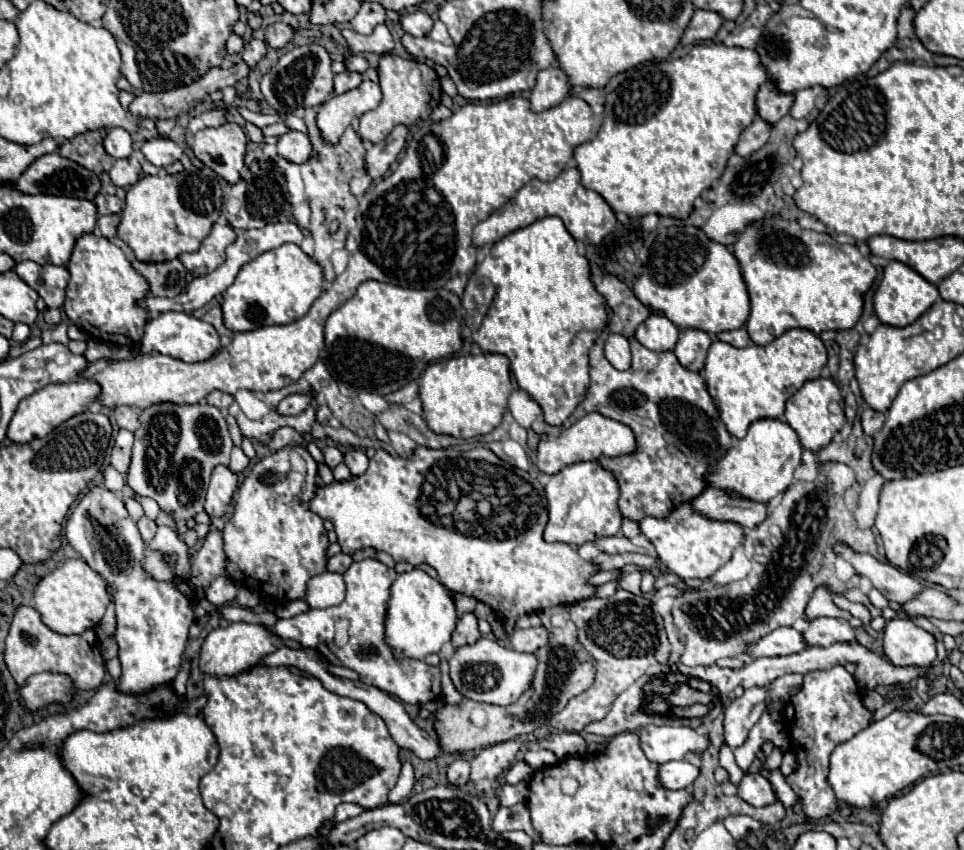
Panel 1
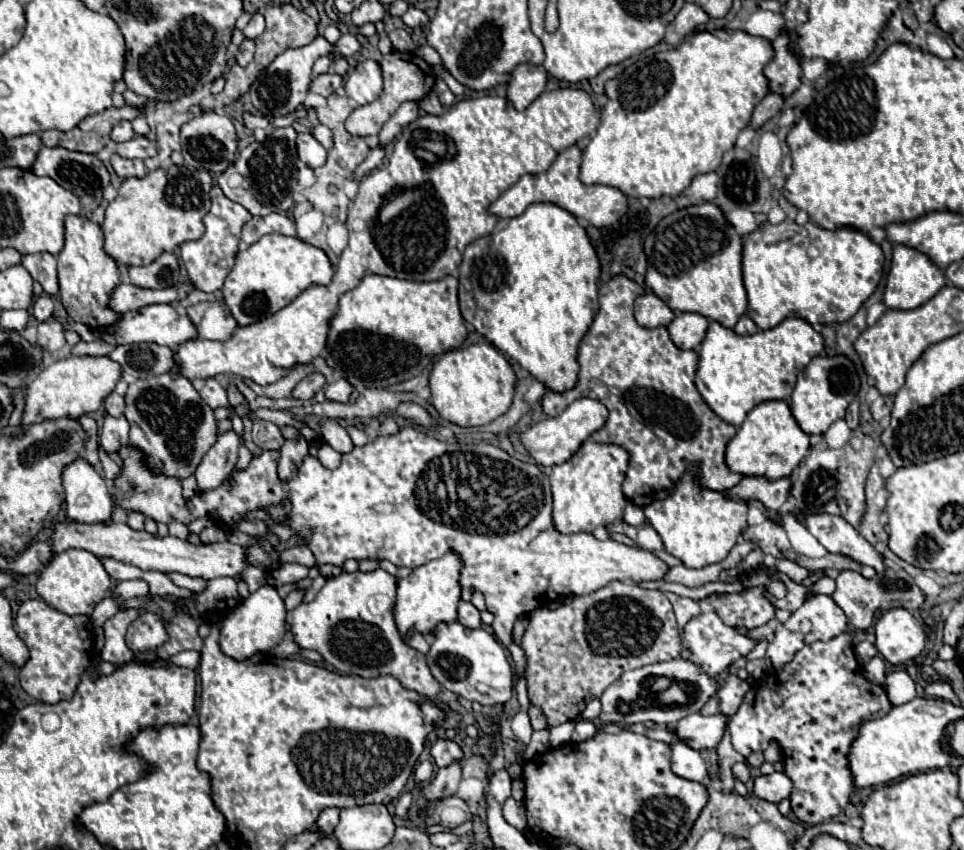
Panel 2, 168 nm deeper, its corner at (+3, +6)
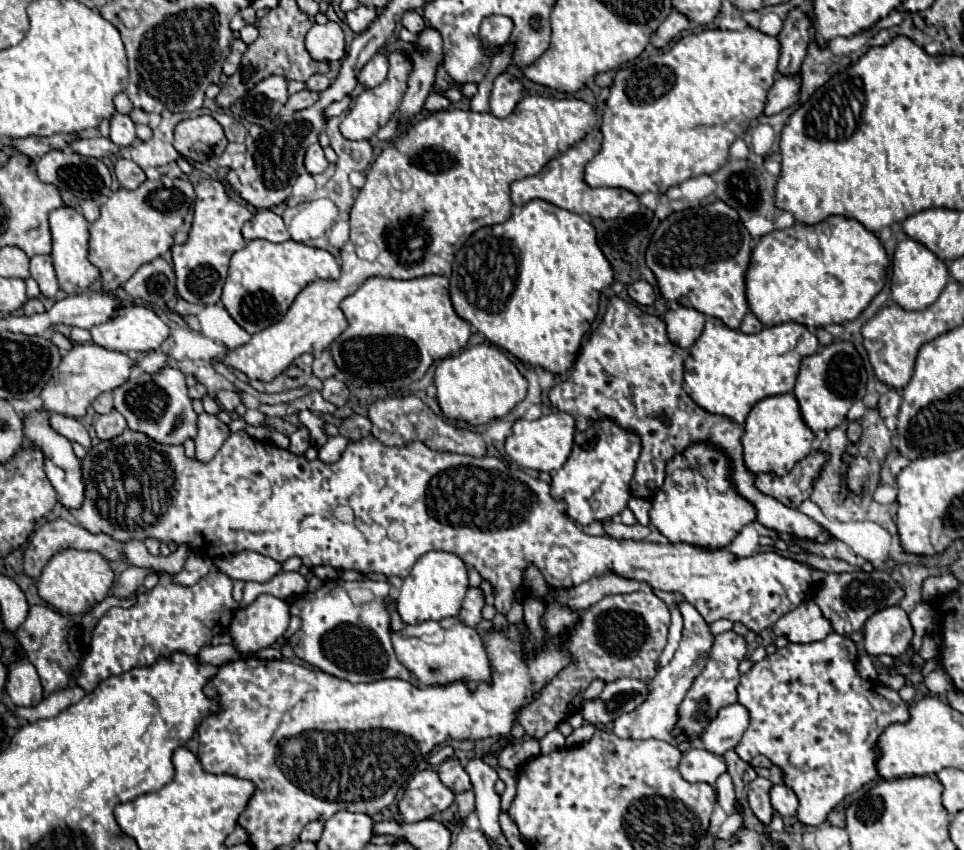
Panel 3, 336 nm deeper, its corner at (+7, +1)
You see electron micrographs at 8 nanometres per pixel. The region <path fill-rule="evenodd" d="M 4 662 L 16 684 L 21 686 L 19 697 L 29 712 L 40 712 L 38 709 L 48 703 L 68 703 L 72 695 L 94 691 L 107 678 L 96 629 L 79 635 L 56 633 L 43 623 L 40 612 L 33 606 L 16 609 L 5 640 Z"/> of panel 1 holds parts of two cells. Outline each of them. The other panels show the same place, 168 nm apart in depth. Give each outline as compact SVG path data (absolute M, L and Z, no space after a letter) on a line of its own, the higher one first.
M33 606L16 609L5 640L4 662L19 686L24 686L31 675L50 672L70 677L75 692L80 694L82 691L82 694L85 694L90 689L98 689L107 678L96 629L84 631L79 635L56 633L43 623L40 612Z
M50 672L31 675L28 682L19 689L21 703L25 706L26 711L29 712L40 712L38 709L40 707L46 707L48 703L68 703L72 695L76 696L77 693L73 688L70 677L61 674L52 674Z

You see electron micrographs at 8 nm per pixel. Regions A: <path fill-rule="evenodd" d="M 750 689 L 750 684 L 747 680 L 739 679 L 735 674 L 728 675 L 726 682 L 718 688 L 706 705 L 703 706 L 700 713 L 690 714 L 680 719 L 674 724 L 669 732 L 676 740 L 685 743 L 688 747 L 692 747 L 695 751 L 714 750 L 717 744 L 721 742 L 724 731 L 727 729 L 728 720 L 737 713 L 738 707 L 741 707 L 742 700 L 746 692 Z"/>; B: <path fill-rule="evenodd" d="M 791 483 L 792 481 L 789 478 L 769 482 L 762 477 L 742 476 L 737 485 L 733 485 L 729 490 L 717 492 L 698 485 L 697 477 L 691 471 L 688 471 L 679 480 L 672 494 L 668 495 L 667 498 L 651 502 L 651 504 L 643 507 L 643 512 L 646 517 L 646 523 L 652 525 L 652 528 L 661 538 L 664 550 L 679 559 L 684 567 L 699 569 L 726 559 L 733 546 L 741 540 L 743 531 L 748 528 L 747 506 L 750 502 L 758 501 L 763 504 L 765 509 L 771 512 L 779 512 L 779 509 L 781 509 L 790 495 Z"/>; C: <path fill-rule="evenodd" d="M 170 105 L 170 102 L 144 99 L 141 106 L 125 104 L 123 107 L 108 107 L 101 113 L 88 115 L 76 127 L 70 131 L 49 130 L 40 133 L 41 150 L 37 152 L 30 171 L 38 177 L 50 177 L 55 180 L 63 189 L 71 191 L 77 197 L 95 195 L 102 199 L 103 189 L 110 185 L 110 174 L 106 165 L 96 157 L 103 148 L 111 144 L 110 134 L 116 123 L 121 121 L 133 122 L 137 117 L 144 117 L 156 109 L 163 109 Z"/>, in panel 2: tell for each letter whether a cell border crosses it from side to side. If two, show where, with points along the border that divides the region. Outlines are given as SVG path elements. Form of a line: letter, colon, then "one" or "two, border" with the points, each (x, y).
A: two, border (700, 711), (705, 715), (720, 713), (728, 719)
B: two, border (723, 492), (728, 498), (740, 500), (747, 504)
C: two, border (42, 146), (62, 146), (70, 150), (86, 152), (95, 156)

